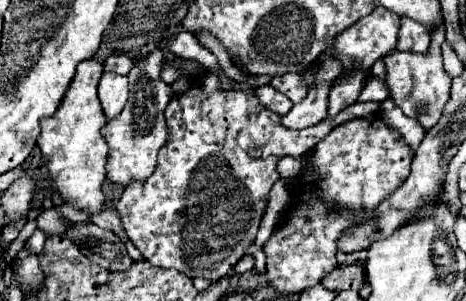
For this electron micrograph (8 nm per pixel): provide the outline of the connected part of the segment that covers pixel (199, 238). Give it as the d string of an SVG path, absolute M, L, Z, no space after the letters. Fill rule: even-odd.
M207 70L207 84L191 86L183 94L173 94L165 108L165 120L169 128L169 140L159 152L155 174L145 184L131 184L123 190L117 212L121 226L137 250L155 266L175 268L185 272L189 278L203 276L217 280L229 276L235 264L243 258L247 248L255 242L271 186L279 176L277 162L285 156L301 156L323 140L335 126L345 124L353 118L369 116L379 110L377 102L355 102L335 118L327 118L325 124L313 128L289 130L281 124L281 116L267 110L255 92L223 90L219 72Z

